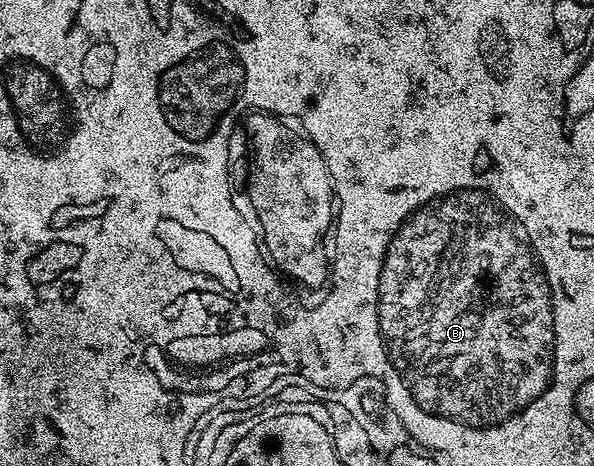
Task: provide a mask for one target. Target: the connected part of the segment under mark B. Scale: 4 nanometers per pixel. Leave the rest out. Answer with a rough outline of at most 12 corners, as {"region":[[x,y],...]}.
{"region":[[483,190],[415,210],[378,280],[388,370],[484,430],[552,381],[552,289]]}

